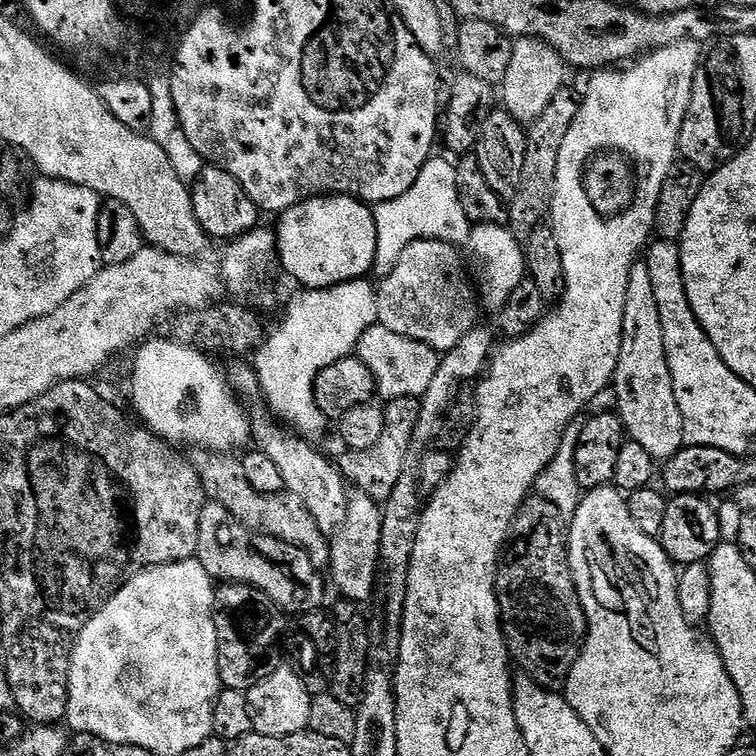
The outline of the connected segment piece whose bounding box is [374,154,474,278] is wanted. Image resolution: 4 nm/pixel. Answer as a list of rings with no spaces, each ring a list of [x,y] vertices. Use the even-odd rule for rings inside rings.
[[[439,154],[433,155],[424,165],[410,190],[384,204],[375,205],[376,262],[374,272],[377,277],[388,276],[396,265],[396,259],[402,250],[415,240],[441,240],[447,244],[463,245],[473,230],[473,223],[466,218],[466,210],[462,210],[462,202],[458,202],[458,186],[456,185],[456,168]]]

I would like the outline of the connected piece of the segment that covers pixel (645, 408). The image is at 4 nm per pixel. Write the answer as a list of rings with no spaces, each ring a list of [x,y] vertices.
[[[636,266],[628,277],[628,289],[624,298],[622,314],[622,342],[616,363],[616,372],[612,376],[612,384],[616,388],[616,408],[618,419],[626,433],[627,439],[642,446],[653,461],[663,462],[670,459],[679,448],[685,447],[684,419],[674,398],[674,390],[670,382],[668,360],[664,357],[664,320],[659,301],[652,292],[653,277],[647,267]]]

